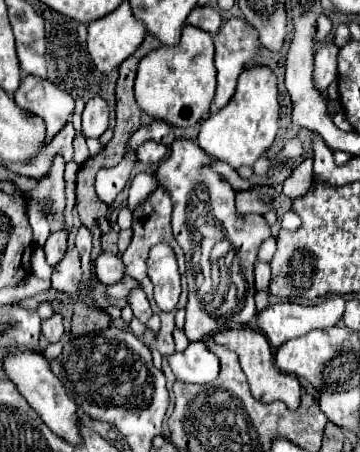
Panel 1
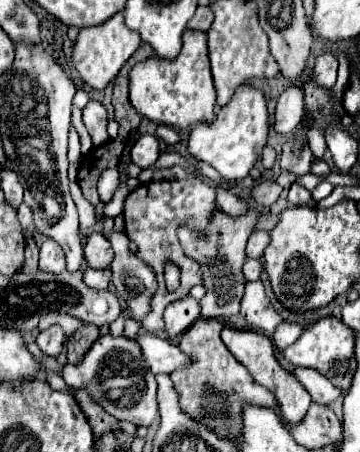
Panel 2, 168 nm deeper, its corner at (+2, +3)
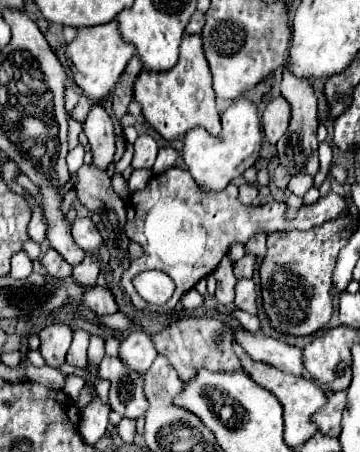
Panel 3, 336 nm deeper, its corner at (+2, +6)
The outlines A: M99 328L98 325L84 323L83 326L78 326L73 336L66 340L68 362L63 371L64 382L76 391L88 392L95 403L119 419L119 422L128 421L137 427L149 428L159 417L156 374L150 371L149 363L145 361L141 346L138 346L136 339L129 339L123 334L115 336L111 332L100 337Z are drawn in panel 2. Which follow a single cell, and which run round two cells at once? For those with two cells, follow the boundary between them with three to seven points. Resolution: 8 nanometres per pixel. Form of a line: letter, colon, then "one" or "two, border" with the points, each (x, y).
A: two, border (99, 336), (77, 362), (67, 362)

